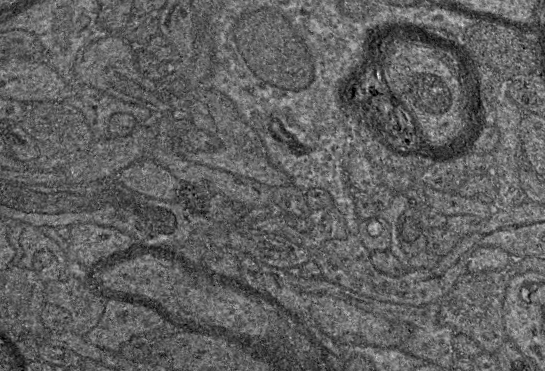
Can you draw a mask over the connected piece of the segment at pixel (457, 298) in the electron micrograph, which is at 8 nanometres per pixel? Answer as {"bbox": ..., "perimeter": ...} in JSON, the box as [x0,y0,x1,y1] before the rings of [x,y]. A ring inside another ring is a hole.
{"bbox":[439,270,512,354],"perimeter":[[[487,270],[466,272],[451,290],[439,301],[439,323],[453,329],[455,334],[465,334],[482,348],[483,352],[494,354],[507,340],[503,321],[503,303],[512,272]]]}

